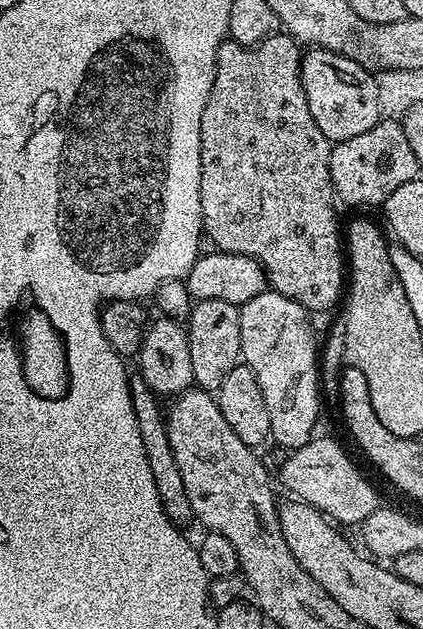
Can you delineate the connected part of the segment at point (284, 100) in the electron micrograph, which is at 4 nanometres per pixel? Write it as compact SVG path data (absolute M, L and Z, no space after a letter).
M276 32L266 38L264 42L259 42L255 46L242 46L230 40L223 42L221 48L215 57L215 79L213 80L213 88L209 92L209 100L205 100L205 112L201 112L201 212L203 213L203 228L206 237L211 237L211 242L216 251L225 254L240 254L241 256L249 256L253 260L257 260L263 269L269 275L270 289L276 290L281 296L285 296L289 300L293 300L297 304L301 304L312 315L318 316L326 310L331 310L335 305L340 305L341 299L345 294L345 254L341 249L341 222L339 226L339 218L335 215L335 206L337 207L337 199L335 189L331 183L329 176L329 156L331 155L331 147L333 143L325 136L325 132L321 132L321 128L317 128L317 120L313 120L313 112L309 112L309 100L305 96L305 88L303 87L303 54L301 46L286 32Z

